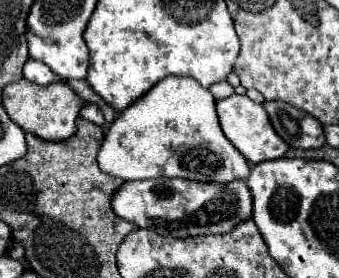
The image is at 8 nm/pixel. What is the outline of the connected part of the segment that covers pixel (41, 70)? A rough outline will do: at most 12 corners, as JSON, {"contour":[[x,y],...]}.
{"contour":[[26,61],[24,77],[38,85],[56,81],[42,61]]}

